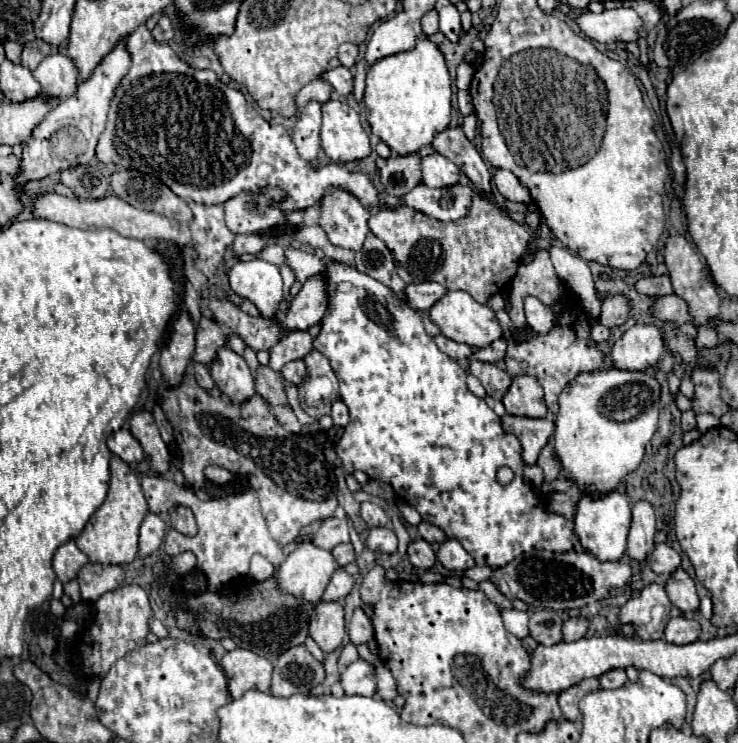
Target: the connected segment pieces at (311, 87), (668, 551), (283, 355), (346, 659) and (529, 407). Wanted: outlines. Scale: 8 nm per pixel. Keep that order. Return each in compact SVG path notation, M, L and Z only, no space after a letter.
M312 81L298 91L298 95L296 95L296 107L298 107L298 111L302 111L308 101L326 103L330 99L331 93L332 89L330 89L328 83L324 83L324 81Z
M658 543L650 555L650 567L658 575L672 573L680 567L680 555L672 547L668 547L666 543Z
M290 331L282 337L274 347L268 349L270 353L270 367L278 373L284 363L304 359L312 351L312 335L308 331Z
M348 643L346 647L342 647L340 659L338 659L338 663L340 663L340 665L350 665L350 663L354 663L356 659L358 659L358 651L356 651L356 645Z
M516 377L504 395L504 407L510 415L524 417L546 417L546 403L540 383L534 377Z

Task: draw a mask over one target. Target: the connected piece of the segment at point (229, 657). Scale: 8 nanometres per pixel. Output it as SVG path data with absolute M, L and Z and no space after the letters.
M238 647L234 651L228 651L222 657L220 667L224 669L224 675L228 679L228 691L234 699L244 695L244 691L248 689L270 689L272 663L248 649Z

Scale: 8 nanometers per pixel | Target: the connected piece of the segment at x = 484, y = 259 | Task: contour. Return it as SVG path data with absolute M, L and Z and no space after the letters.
M474 193L472 207L464 219L444 223L400 203L378 209L368 219L368 227L392 251L404 283L436 281L446 289L468 291L478 303L488 303L516 275L530 239L528 227L514 223L482 193Z

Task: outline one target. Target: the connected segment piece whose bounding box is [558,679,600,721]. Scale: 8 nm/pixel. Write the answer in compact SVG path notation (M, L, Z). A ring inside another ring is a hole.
M582 679L578 685L572 685L570 689L562 691L562 693L558 695L558 705L560 705L560 709L562 709L564 719L568 719L568 721L580 721L582 715L580 715L580 709L578 709L578 701L580 701L586 693L596 691L596 689L600 689L598 679Z

